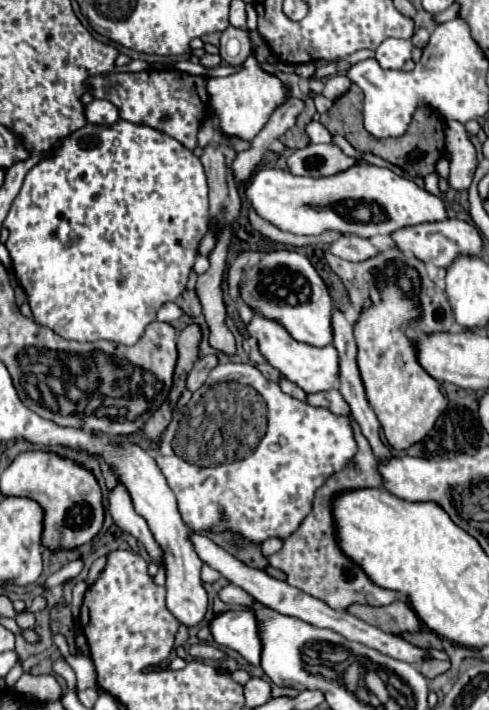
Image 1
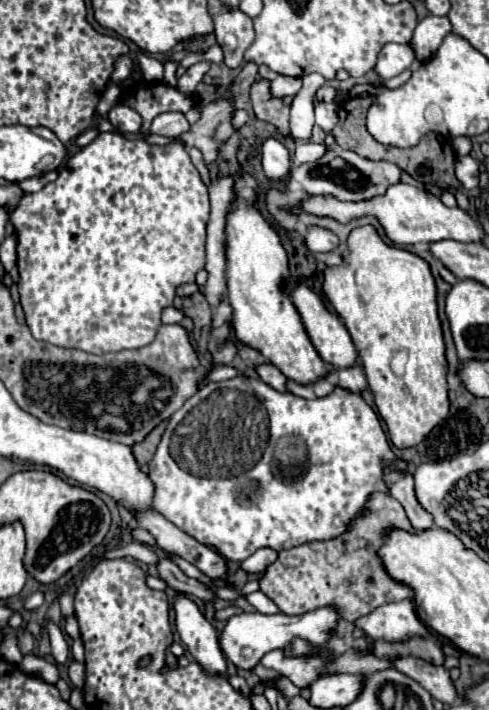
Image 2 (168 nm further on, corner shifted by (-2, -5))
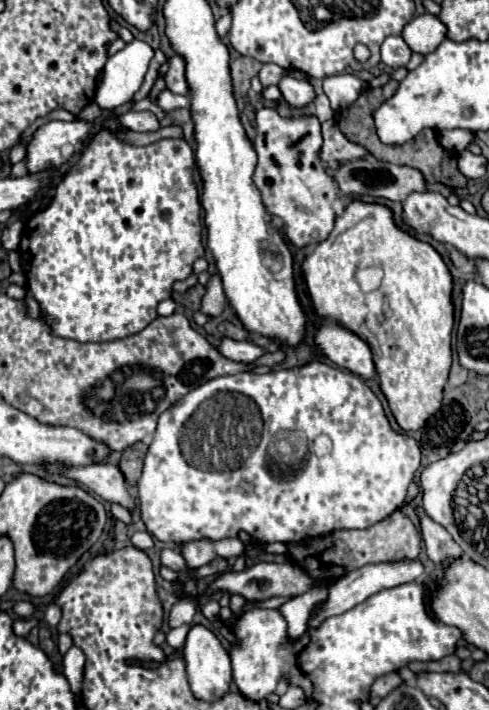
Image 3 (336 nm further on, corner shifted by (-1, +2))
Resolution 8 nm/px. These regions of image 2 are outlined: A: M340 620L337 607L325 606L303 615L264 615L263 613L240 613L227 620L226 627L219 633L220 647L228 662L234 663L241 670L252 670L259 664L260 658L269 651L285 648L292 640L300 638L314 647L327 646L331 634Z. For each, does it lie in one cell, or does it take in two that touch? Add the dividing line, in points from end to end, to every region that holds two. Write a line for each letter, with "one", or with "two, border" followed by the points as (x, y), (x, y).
A: one

